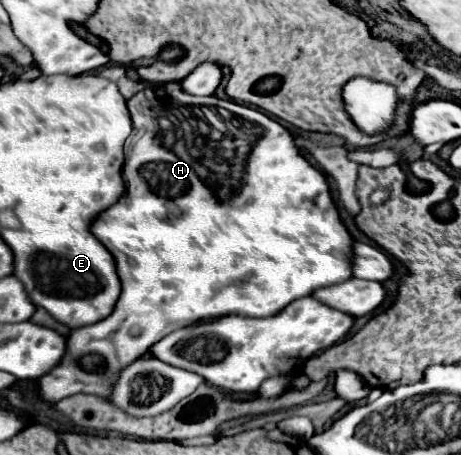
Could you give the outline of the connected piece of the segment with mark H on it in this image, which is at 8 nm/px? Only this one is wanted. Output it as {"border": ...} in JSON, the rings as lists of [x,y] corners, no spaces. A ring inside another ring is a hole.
{"border":[[[143,89],[133,99],[129,99],[129,111],[131,111],[131,117],[133,117],[133,133],[131,133],[129,141],[125,143],[125,159],[127,161],[123,165],[123,181],[125,181],[127,191],[123,193],[123,197],[113,207],[109,207],[105,213],[101,213],[91,225],[91,233],[115,257],[117,273],[121,277],[123,291],[121,291],[121,297],[119,297],[119,301],[117,301],[117,305],[115,305],[115,309],[109,317],[105,317],[103,321],[99,321],[95,325],[71,331],[65,357],[59,361],[59,365],[55,365],[49,373],[45,373],[39,379],[37,395],[45,403],[57,403],[57,401],[61,401],[69,395],[75,395],[75,393],[95,393],[95,395],[107,399],[109,385],[111,385],[111,381],[115,379],[115,375],[119,373],[121,367],[131,365],[135,359],[143,357],[157,341],[161,341],[163,337],[167,337],[169,333],[173,333],[173,331],[177,331],[185,325],[193,325],[193,323],[207,321],[207,319],[217,319],[217,317],[223,317],[223,315],[273,317],[273,315],[281,313],[281,309],[285,309],[289,303],[293,303],[301,297],[311,297],[321,287],[331,287],[331,285],[337,285],[337,283],[353,277],[353,269],[351,269],[353,239],[351,239],[347,227],[341,221],[337,205],[331,199],[331,189],[329,189],[327,177],[325,177],[323,171],[315,169],[299,153],[293,135],[281,123],[267,117],[259,109],[251,109],[247,105],[239,105],[235,101],[229,101],[229,99],[217,99],[213,95],[211,97],[195,97],[195,95],[189,95],[181,89],[173,89],[173,93],[167,93],[165,97],[161,97],[161,101],[157,99],[157,95],[153,91]],[[89,353],[105,355],[107,365],[109,365],[105,375],[81,371],[81,365],[77,361],[83,355],[89,355]]]}

